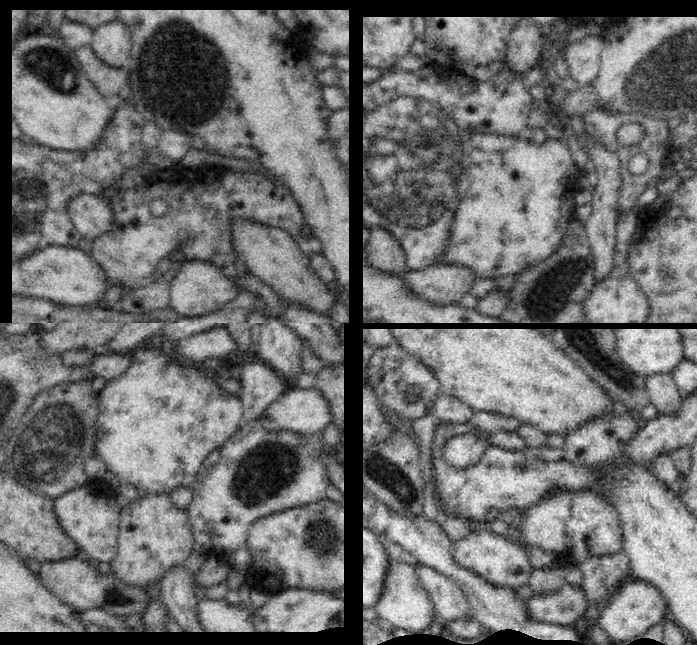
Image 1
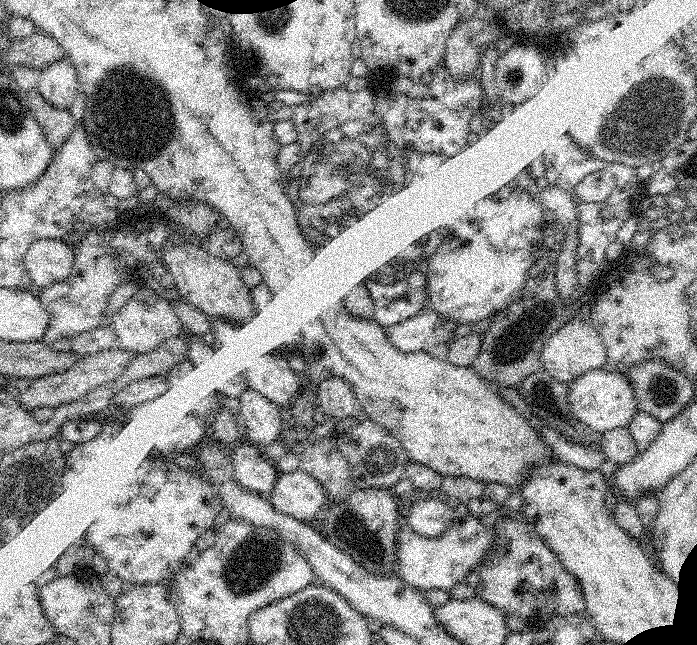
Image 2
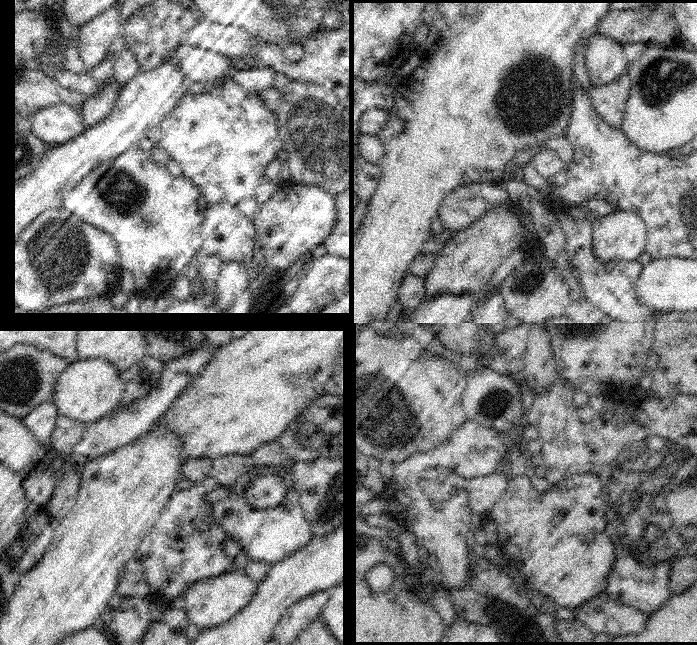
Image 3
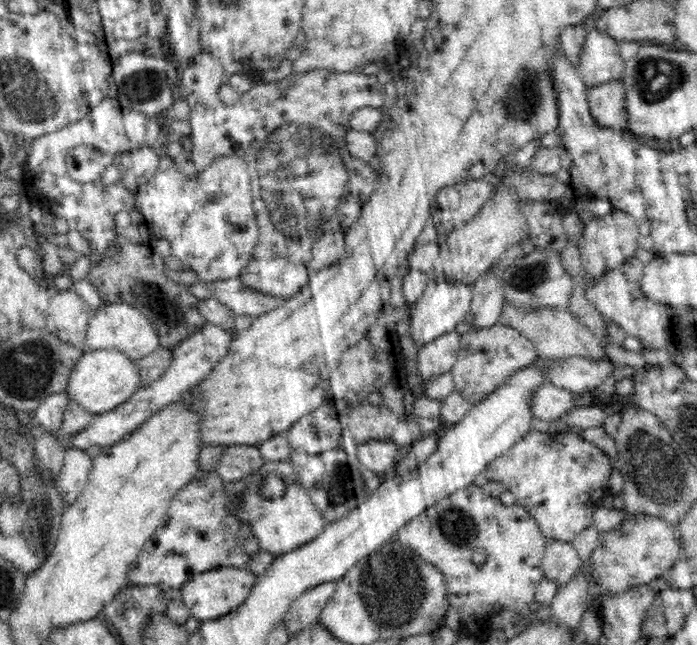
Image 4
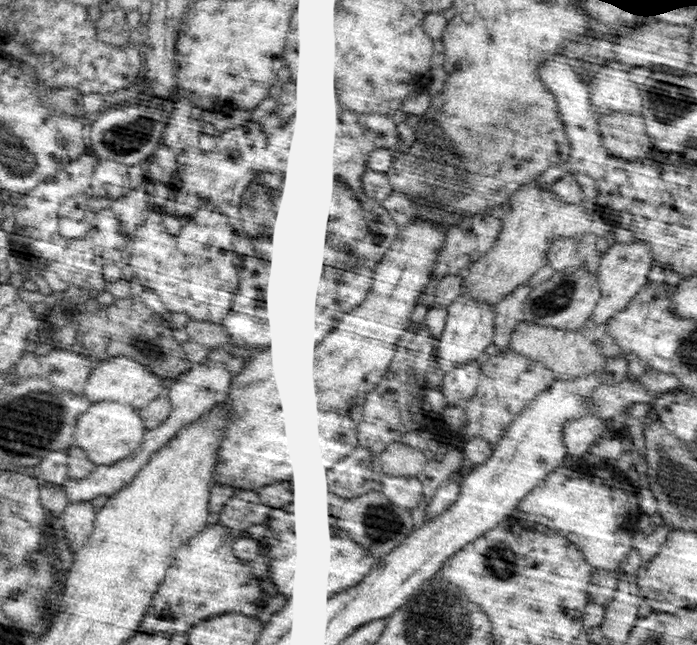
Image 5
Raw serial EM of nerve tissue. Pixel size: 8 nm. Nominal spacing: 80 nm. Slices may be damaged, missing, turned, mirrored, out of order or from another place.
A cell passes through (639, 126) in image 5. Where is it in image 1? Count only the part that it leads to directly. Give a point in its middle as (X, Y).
(108, 81)

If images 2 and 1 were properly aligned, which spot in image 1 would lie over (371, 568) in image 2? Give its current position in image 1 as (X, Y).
(399, 500)

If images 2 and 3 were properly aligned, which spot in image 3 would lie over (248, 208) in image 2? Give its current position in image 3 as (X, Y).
(415, 199)

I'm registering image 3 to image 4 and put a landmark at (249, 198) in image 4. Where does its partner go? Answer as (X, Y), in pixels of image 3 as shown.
(604, 517)

